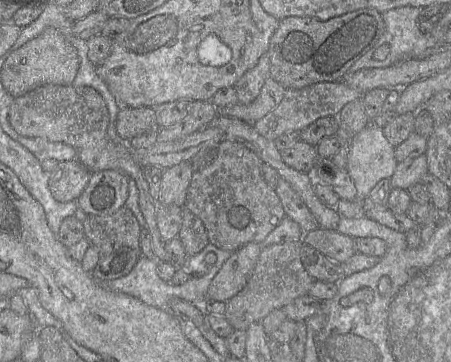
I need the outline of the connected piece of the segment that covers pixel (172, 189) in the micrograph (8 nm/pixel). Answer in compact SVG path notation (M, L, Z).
M183 161L162 170L158 201L184 207L187 189L194 170L190 161Z

